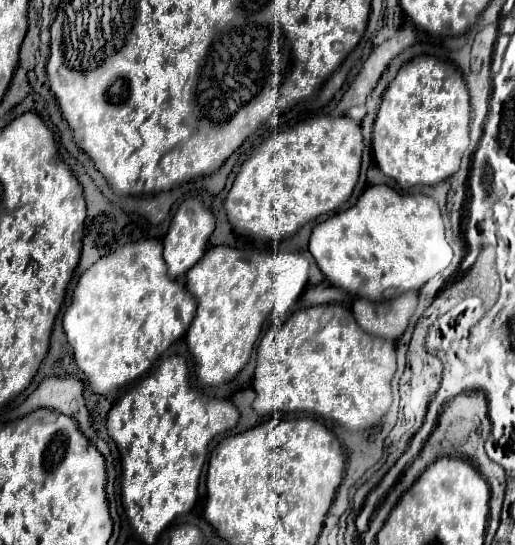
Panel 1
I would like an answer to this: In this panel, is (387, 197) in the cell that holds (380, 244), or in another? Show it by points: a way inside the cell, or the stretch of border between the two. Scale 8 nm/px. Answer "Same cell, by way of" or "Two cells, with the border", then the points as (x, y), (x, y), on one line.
Same cell, by way of (379, 213), (378, 198)

